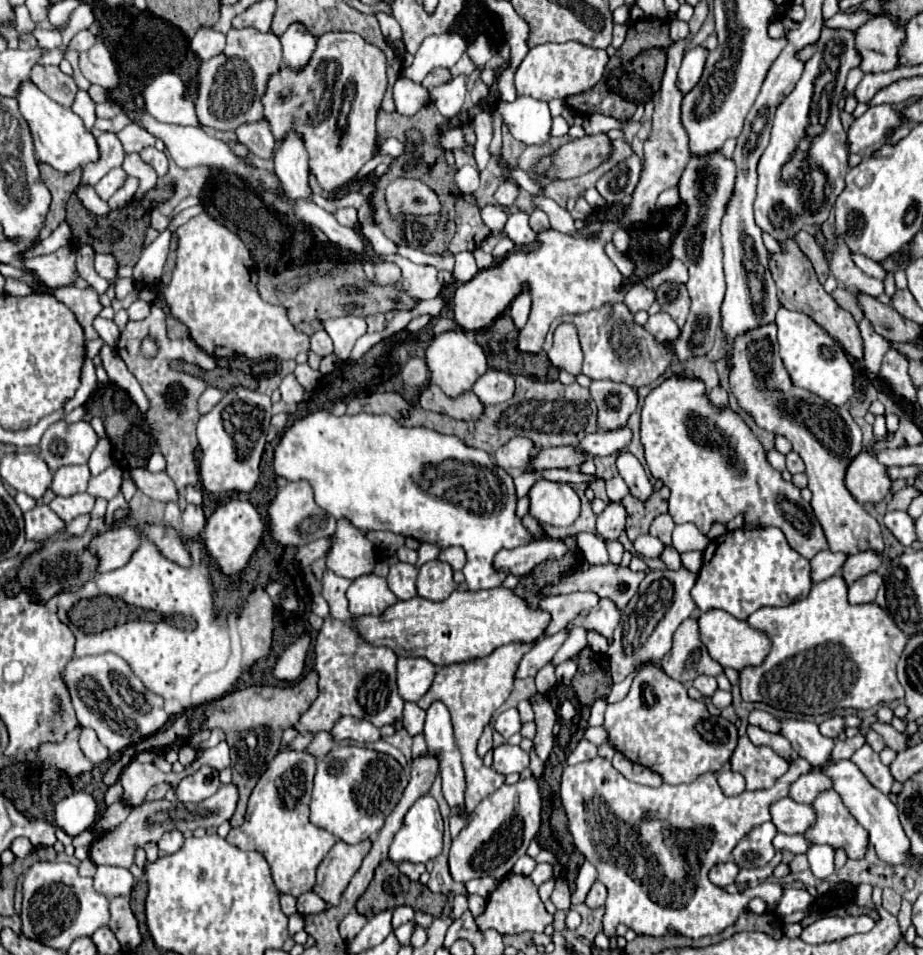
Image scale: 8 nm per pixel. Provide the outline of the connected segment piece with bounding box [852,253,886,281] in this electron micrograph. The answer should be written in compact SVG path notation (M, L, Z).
M852 253L852 261L854 261L854 263L856 263L856 267L860 267L866 275L870 275L870 277L876 277L876 279L884 281L886 271L884 271L884 267L882 267L880 263L870 261L868 257L862 257L860 253Z

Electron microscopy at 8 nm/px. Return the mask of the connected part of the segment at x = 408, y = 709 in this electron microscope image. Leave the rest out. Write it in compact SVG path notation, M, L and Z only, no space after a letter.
M406 703L404 705L404 719L402 719L402 723L404 723L404 729L412 737L416 737L416 735L420 735L424 731L424 719L426 719L426 713L416 703Z

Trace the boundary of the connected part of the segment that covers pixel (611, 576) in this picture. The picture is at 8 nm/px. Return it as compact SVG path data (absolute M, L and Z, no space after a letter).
M606 563L590 567L588 571L576 571L570 577L564 577L562 581L554 585L544 585L538 591L538 597L550 597L550 595L562 595L562 593L574 593L574 591L594 591L600 597L608 597L614 601L614 605L622 611L628 601L638 591L640 581L646 573L642 571L630 571L628 567Z

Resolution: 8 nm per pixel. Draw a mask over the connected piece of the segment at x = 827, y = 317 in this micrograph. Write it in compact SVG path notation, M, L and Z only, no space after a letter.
M788 239L786 243L782 243L782 247L786 247L786 253L778 253L778 255L770 257L770 271L772 271L772 277L774 277L776 287L778 287L780 303L788 309L796 309L796 311L812 317L820 327L824 327L844 347L844 351L848 351L856 359L862 359L862 337L860 337L860 331L858 331L854 317L848 311L844 311L832 299L832 295L828 295L824 291L824 287L820 285L820 281L814 273L812 263L800 251L800 247L796 245L794 239Z

